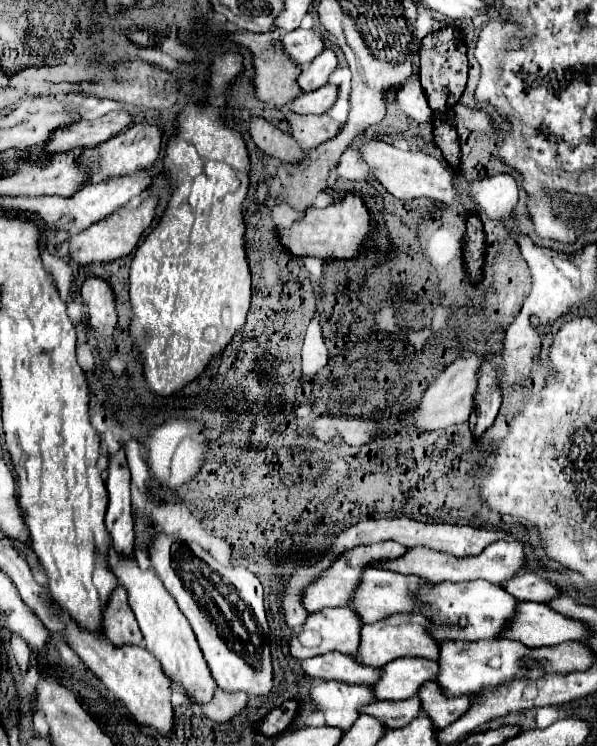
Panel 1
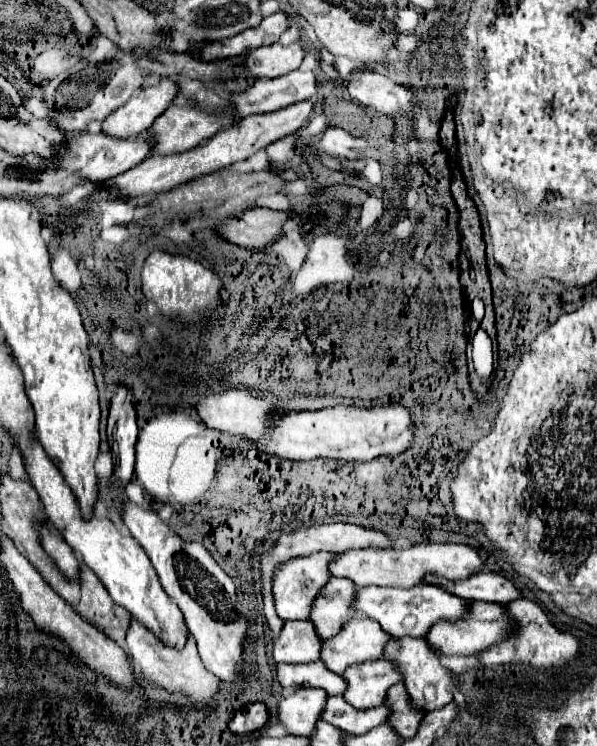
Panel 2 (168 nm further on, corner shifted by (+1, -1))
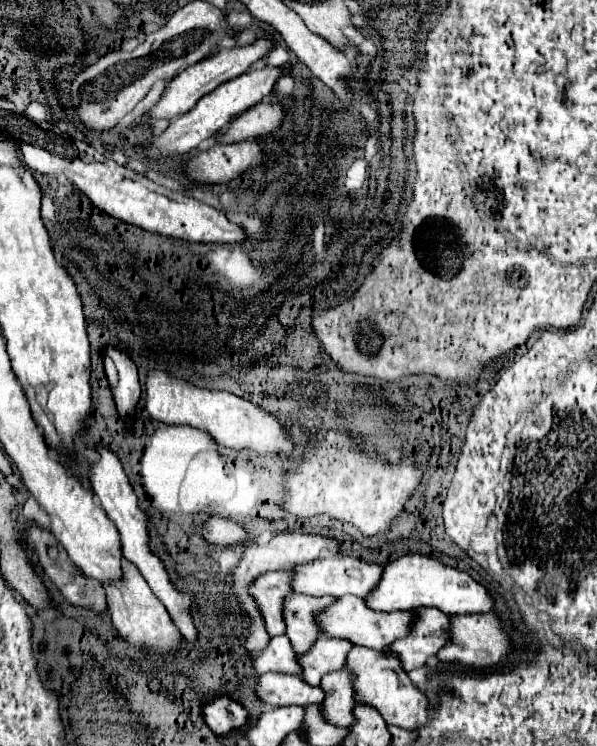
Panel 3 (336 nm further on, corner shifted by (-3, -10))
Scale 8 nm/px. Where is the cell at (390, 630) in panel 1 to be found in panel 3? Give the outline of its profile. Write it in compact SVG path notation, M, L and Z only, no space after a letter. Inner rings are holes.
M318 638L310 652L298 654L298 660L304 668L302 678L308 684L318 686L322 676L346 666L346 652L350 652L352 648L354 646L350 646L350 642L346 642L344 638Z

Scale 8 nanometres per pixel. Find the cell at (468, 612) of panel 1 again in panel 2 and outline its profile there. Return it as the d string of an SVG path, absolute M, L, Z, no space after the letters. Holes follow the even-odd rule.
M430 585L422 587L410 587L410 589L400 589L400 587L358 587L354 593L354 603L352 611L362 613L368 619L374 619L380 623L380 627L390 633L392 637L424 637L428 633L430 625L434 625L440 619L456 621L466 613L466 601L458 601L458 597L452 597L450 593L442 593L442 589L434 589Z

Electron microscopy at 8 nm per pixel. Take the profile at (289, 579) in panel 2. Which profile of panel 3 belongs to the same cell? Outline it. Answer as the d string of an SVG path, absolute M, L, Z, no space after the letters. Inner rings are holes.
M290 570L266 572L258 576L258 580L252 584L250 594L260 604L268 634L286 632L286 624L282 622L282 602L286 600L286 594L292 594L292 592L294 590L290 590Z

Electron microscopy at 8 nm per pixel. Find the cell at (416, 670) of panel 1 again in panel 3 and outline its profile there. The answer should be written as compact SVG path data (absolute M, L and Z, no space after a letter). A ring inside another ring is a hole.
M348 670L326 674L320 682L320 688L326 692L322 702L326 720L336 726L354 724L354 674Z

